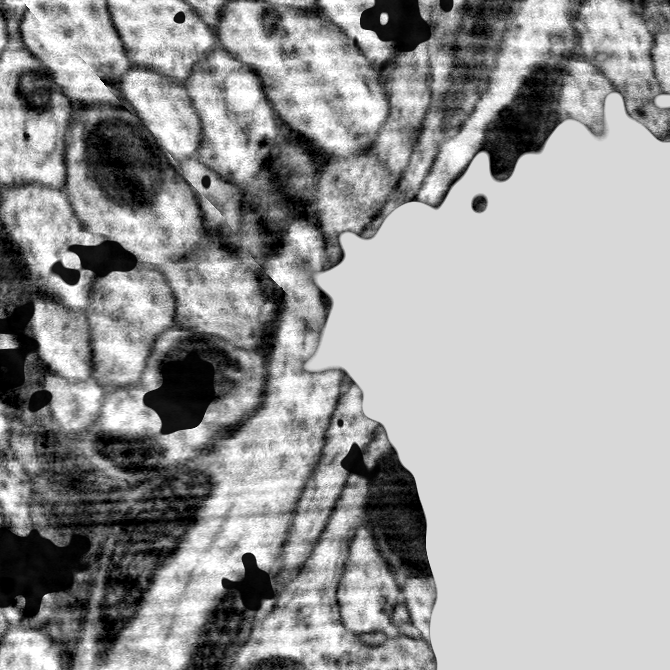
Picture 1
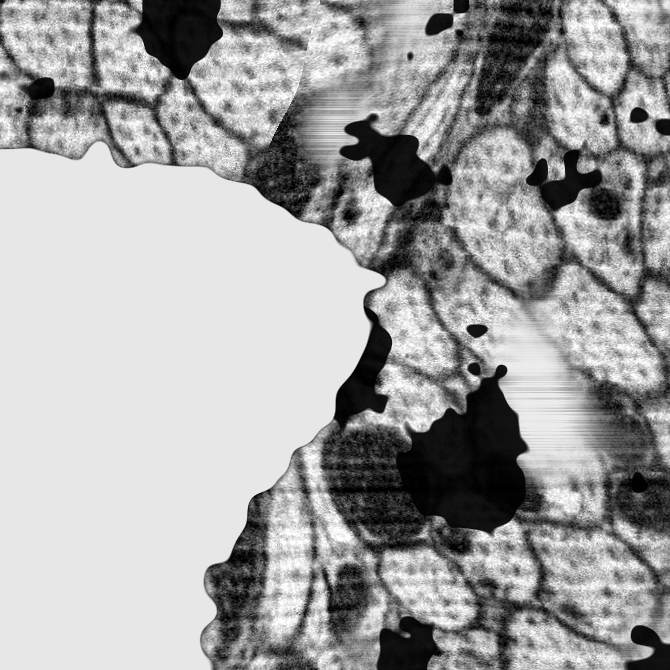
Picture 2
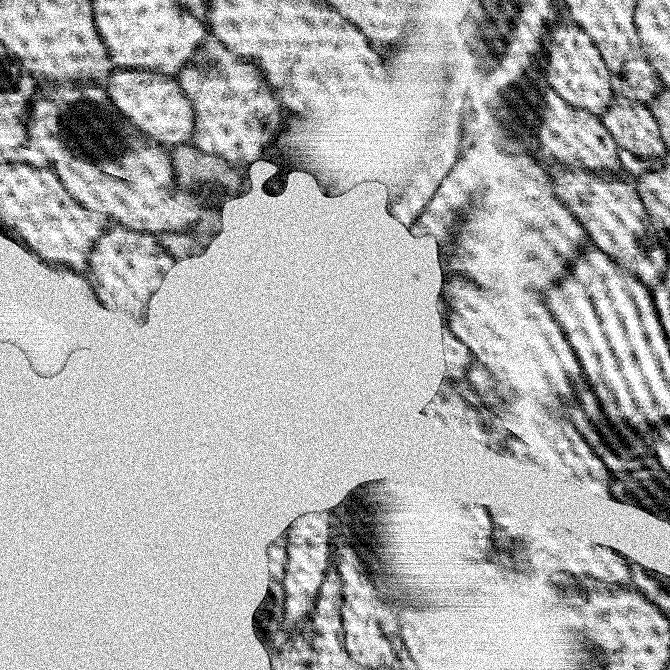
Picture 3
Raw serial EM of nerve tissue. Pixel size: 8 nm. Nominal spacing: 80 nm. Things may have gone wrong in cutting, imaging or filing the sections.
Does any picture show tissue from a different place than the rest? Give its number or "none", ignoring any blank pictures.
none

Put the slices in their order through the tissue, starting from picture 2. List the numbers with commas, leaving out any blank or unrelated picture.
2, 3, 1

